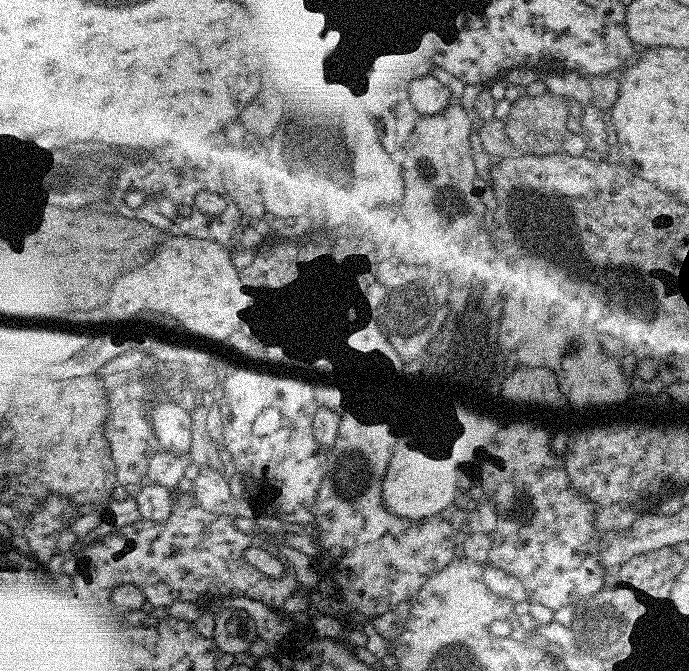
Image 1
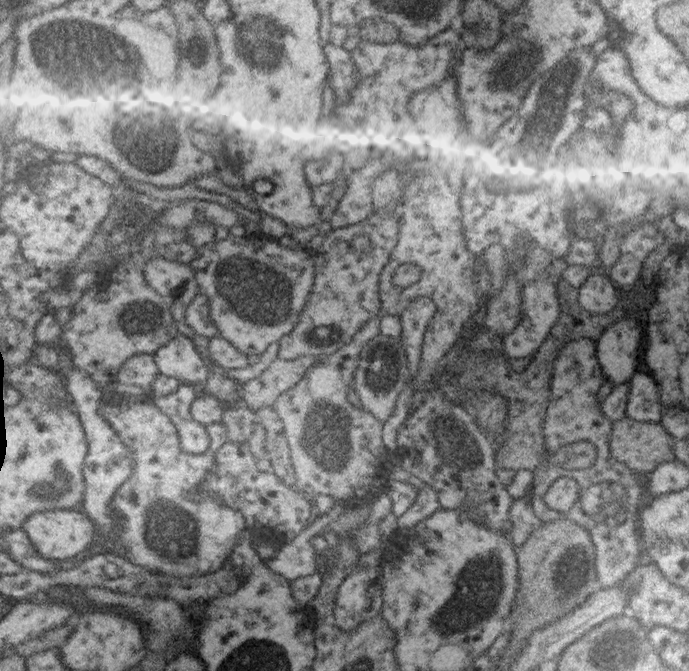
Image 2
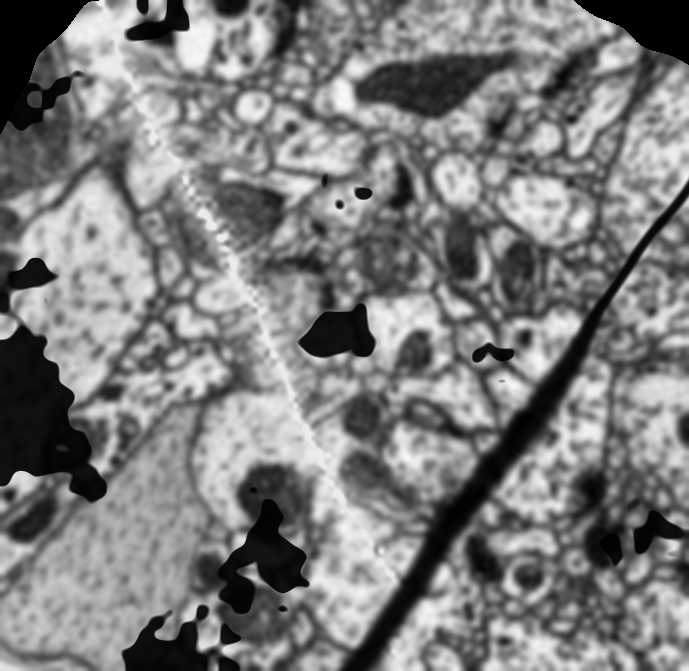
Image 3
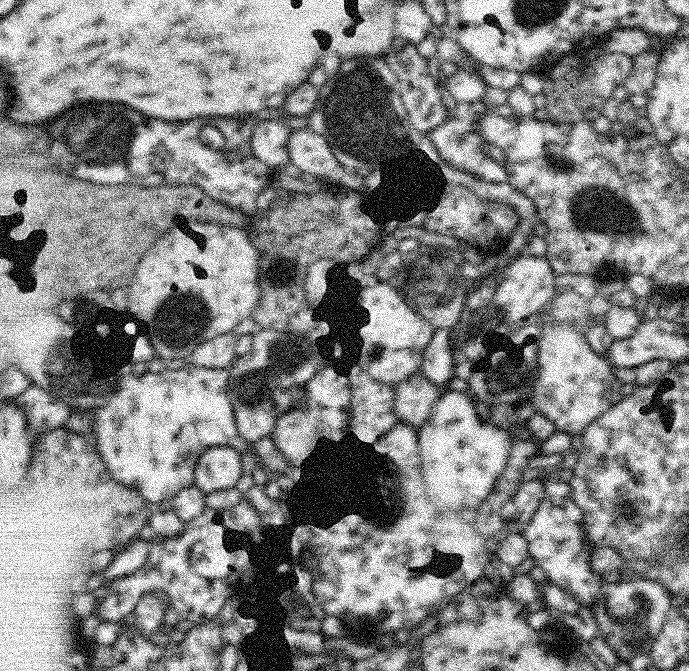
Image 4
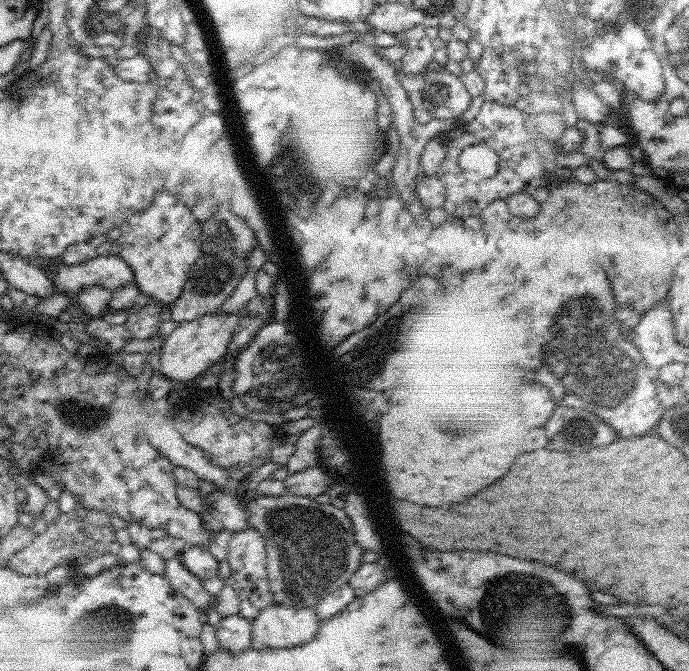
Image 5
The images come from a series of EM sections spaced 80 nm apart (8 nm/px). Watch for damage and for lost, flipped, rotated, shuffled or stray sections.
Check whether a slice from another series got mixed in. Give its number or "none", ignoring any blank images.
2

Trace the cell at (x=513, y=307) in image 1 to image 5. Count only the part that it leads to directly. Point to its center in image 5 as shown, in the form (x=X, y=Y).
(x=187, y=351)

